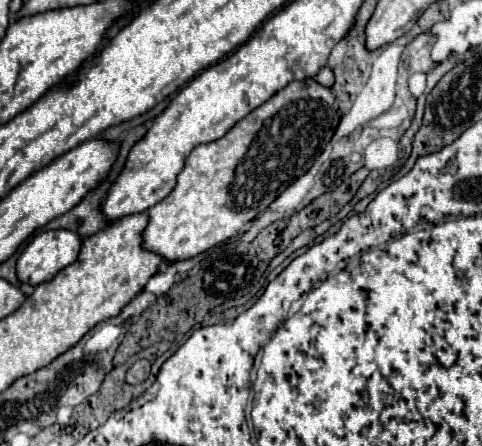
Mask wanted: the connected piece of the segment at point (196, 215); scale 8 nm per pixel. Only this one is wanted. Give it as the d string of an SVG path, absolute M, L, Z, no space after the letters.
M313 78L287 84L263 106L239 120L223 138L193 148L173 192L147 210L149 224L141 246L167 262L177 262L195 258L239 236L247 222L265 212L285 188L313 166L339 120L331 88L317 84Z

